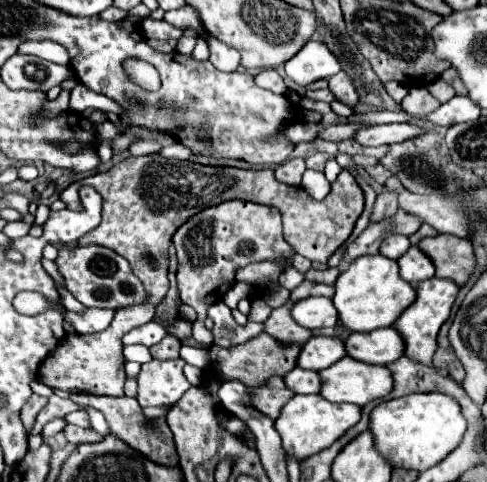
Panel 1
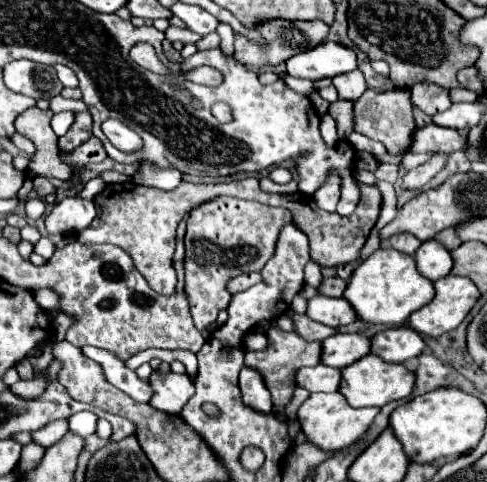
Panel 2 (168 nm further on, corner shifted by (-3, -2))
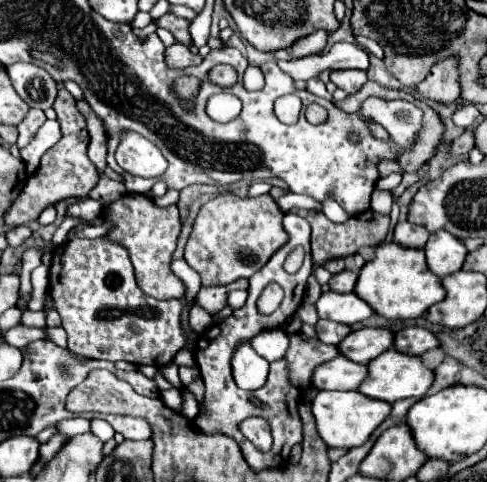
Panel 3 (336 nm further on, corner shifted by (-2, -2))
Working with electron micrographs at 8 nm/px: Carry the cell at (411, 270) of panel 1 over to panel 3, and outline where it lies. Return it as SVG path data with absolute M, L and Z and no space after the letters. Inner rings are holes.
M445 230L431 234L423 250L429 270L439 278L461 270L463 260L467 256L467 250L461 240Z

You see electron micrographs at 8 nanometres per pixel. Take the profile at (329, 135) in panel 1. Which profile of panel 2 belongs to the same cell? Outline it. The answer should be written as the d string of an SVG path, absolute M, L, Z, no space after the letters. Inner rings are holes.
M366 90L358 100L354 100L354 130L382 142L392 156L406 154L412 146L412 134L416 130L410 92L408 90L388 90L388 92L376 92Z

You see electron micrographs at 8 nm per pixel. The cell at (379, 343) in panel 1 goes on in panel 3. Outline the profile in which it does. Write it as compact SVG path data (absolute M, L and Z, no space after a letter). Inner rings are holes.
M403 328L393 338L393 348L401 354L421 356L431 348L437 348L439 340L425 328Z

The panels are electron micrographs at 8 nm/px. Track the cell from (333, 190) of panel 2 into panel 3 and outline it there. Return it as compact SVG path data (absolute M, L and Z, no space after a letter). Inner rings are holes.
M325 198L325 200L321 202L321 212L323 212L329 220L333 220L333 222L345 222L345 220L349 218L349 214L347 214L335 200L331 200L331 198Z

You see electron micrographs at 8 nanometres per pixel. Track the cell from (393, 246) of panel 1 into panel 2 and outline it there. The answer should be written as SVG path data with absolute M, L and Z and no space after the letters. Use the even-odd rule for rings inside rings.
M402 232L402 234L392 236L392 238L388 240L388 244L390 244L394 250L400 250L400 252L404 252L404 254L414 254L422 242L420 242L414 234Z

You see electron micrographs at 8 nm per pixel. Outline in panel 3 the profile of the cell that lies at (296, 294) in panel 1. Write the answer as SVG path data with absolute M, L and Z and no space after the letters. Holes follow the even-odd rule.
M343 270L339 274L333 274L329 280L329 288L333 292L353 292L353 286L357 282L357 274L353 270Z

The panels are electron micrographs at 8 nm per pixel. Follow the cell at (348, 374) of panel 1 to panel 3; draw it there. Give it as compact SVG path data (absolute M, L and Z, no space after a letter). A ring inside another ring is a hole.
M385 350L383 354L379 354L375 360L371 360L367 364L367 380L363 380L363 384L357 388L359 392L363 392L365 396L371 396L375 400L383 400L383 402L397 402L403 398L423 398L427 388L433 382L433 370L425 368L421 364L419 356L405 356L391 350Z

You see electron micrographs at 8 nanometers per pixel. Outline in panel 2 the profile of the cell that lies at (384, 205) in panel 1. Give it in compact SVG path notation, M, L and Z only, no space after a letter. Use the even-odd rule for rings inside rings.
M434 154L428 162L424 162L422 166L410 170L404 176L404 190L418 190L424 184L428 184L448 162L448 154Z

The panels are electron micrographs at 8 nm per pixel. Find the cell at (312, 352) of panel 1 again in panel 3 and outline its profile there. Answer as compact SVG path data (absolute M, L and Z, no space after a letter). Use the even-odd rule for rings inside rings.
M361 328L343 338L341 344L337 344L339 352L347 356L349 360L355 360L359 364L367 364L369 360L377 358L381 352L389 350L393 346L393 332L385 328Z

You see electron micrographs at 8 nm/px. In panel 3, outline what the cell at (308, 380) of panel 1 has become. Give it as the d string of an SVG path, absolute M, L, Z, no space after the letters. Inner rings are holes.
M337 356L335 360L315 368L311 382L317 390L355 390L365 376L367 366Z

